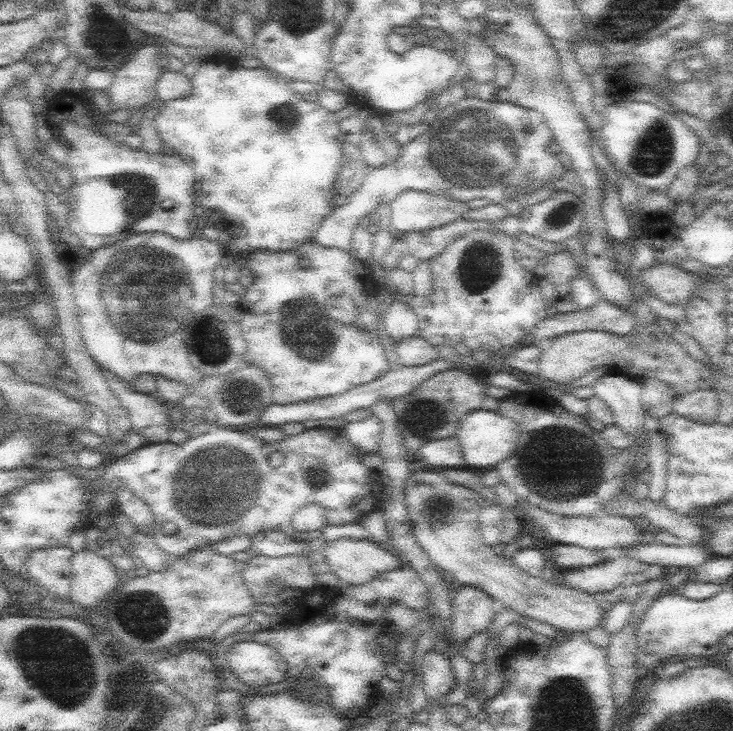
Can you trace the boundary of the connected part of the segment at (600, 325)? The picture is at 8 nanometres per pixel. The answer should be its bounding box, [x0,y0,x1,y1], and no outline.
[531,300,635,344]

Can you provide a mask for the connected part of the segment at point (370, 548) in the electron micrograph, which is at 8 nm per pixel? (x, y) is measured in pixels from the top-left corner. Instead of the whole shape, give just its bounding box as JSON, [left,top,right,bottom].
[323,540,401,586]

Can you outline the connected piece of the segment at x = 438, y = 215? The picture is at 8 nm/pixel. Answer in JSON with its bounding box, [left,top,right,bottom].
[389,190,467,236]

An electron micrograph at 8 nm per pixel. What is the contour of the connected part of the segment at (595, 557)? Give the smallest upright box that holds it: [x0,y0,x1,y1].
[549,544,609,570]

